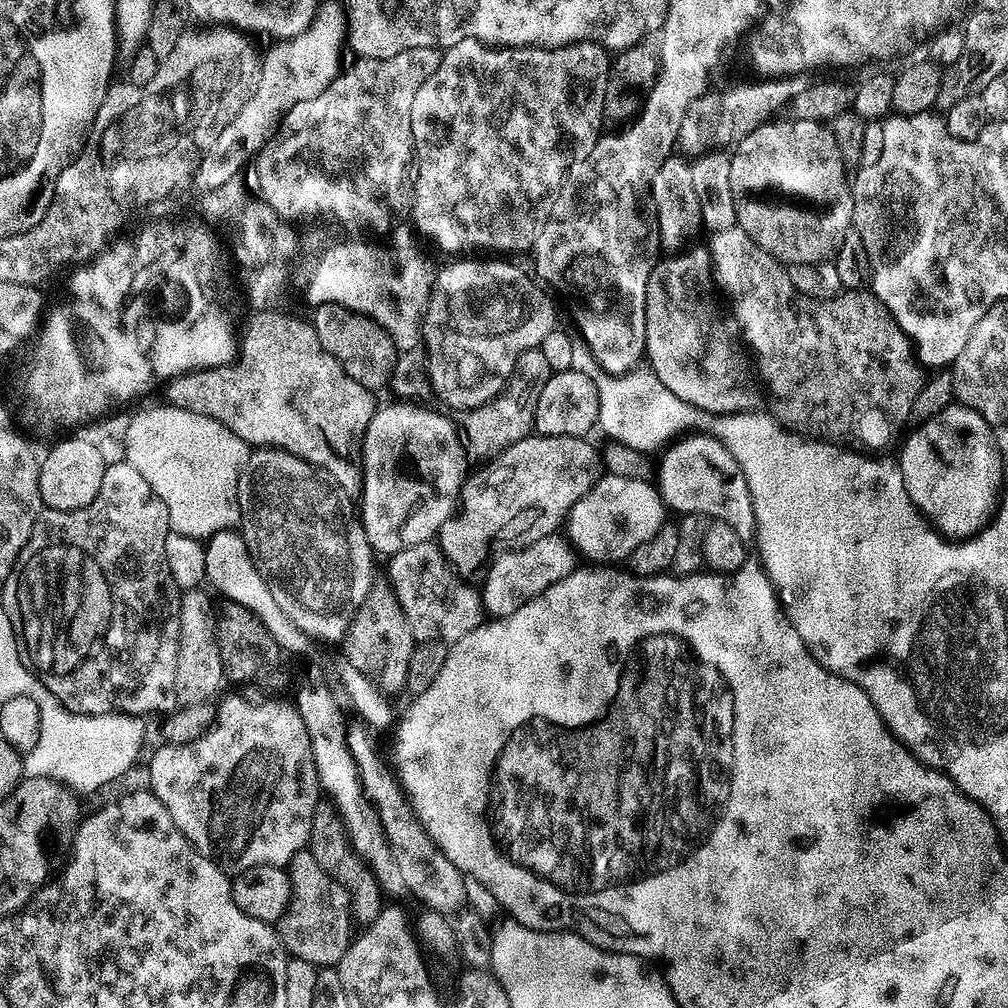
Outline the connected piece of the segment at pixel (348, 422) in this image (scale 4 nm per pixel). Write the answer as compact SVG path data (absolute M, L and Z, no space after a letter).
M283 310L253 311L251 313L252 317L244 324L244 333L242 333L241 336L239 333L238 336L238 358L240 354L240 360L236 358L229 363L221 363L216 367L200 367L195 370L179 373L175 378L167 381L169 384L164 388L164 396L168 400L165 401L170 402L171 407L190 410L194 414L202 414L206 418L214 418L214 422L218 422L224 426L226 430L233 432L239 440L244 441L245 445L251 446L253 449L279 449L282 452L288 452L290 455L298 457L300 460L305 460L305 462L312 465L313 468L323 470L327 473L341 489L344 487L346 491L353 491L352 493L355 493L357 489L361 487L362 472L358 467L357 461L356 464L352 461L352 447L354 447L355 444L357 447L358 441L363 437L370 418L377 410L378 401L372 397L375 395L373 395L369 389L362 387L354 378L347 376L344 369L340 367L340 363L338 363L333 356L321 350L320 343L314 334L311 323L304 321L303 324L302 321L295 320L294 317L287 316L287 314L282 311Z

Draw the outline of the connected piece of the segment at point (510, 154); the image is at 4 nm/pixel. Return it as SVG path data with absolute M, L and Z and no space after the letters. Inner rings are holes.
M463 40L453 48L443 49L438 70L434 70L434 74L430 74L430 78L426 78L426 82L422 82L418 94L414 94L414 106L410 106L410 134L412 135L412 160L414 161L414 175L410 180L410 208L412 204L413 222L421 224L425 234L444 252L472 254L475 253L472 252L475 248L485 248L488 251L485 253L488 254L527 253L532 247L534 235L532 211L540 203L543 205L560 187L560 183L568 174L568 166L573 163L574 158L585 156L602 135L600 127L606 124L604 90L600 86L592 88L592 84L588 80L594 79L599 72L601 75L602 70L607 69L609 63L609 53L604 50L598 51L597 45L591 42L555 50L531 46L527 48L500 46L495 50L490 50L489 45L483 44L481 40ZM544 60L548 63L550 71L556 72L561 68L562 71L568 72L568 77L548 76L544 80Z

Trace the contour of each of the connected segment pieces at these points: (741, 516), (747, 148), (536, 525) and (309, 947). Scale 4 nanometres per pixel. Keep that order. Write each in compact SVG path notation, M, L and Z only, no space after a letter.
M688 434L685 440L672 444L664 452L660 460L660 469L656 472L655 483L658 485L660 499L664 502L665 509L676 511L676 514L689 516L690 514L702 514L709 521L721 520L726 526L732 527L738 538L745 542L751 541L756 534L756 519L754 518L754 506L750 498L750 490L746 486L746 478L732 455L726 450L724 444L718 443L711 434Z
M780 119L740 138L731 153L736 222L781 264L819 264L835 253L850 231L850 176L844 173L844 159L827 123Z
M529 434L514 442L508 449L502 450L489 459L476 473L465 479L460 487L458 507L448 520L441 523L438 531L438 547L449 569L457 577L468 578L476 571L479 573L493 558L501 552L511 552L513 548L522 548L533 544L544 536L551 536L559 524L567 521L570 510L582 494L586 494L598 479L596 472L596 452L588 445L587 439L578 436L537 436Z
M307 850L292 859L287 874L292 883L292 897L278 921L284 949L289 957L315 964L317 969L336 966L354 939L352 895L337 880L327 876Z

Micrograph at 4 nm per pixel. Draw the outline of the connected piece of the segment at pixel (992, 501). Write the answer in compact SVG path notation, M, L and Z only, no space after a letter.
M953 402L948 407L942 409L938 415L932 416L930 419L917 423L916 429L903 437L904 445L900 448L900 464L898 460L898 475L904 479L904 489L908 492L912 503L916 505L920 515L927 518L945 537L948 538L967 538L975 536L985 524L988 523L993 515L994 509L998 503L998 497L1001 495L1000 489L1000 456L996 453L996 444L992 441L993 429L980 417L974 410L964 407L959 402Z

